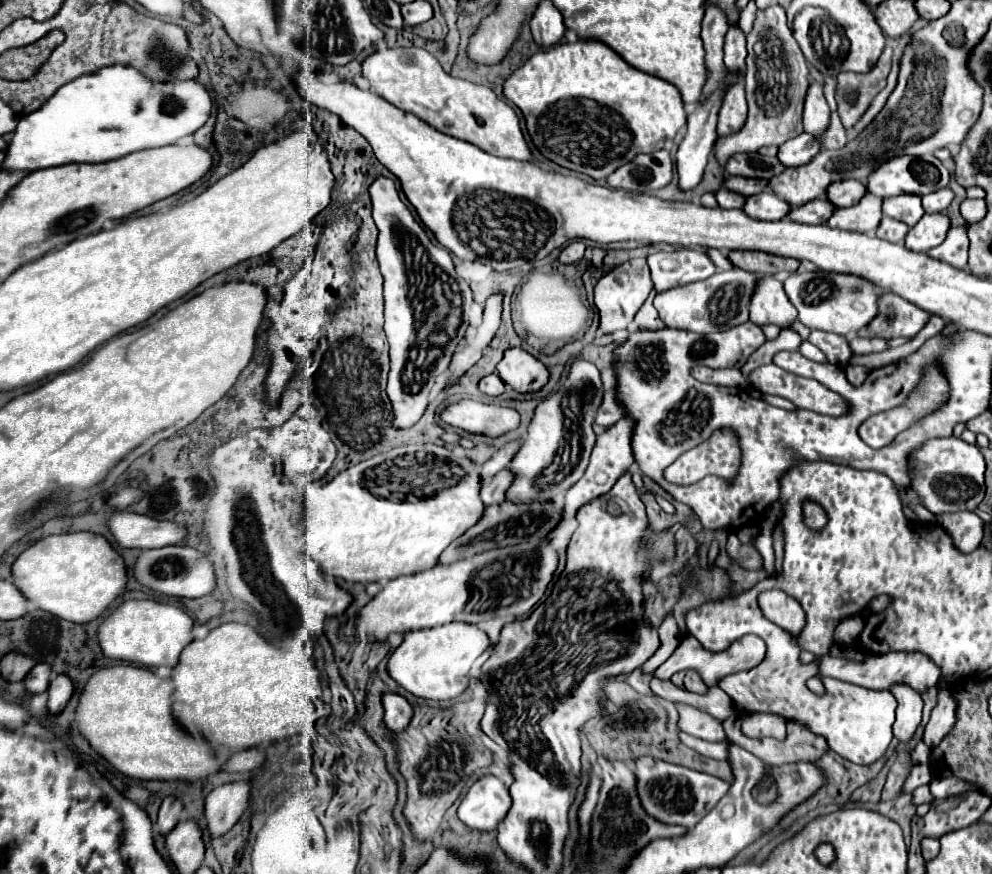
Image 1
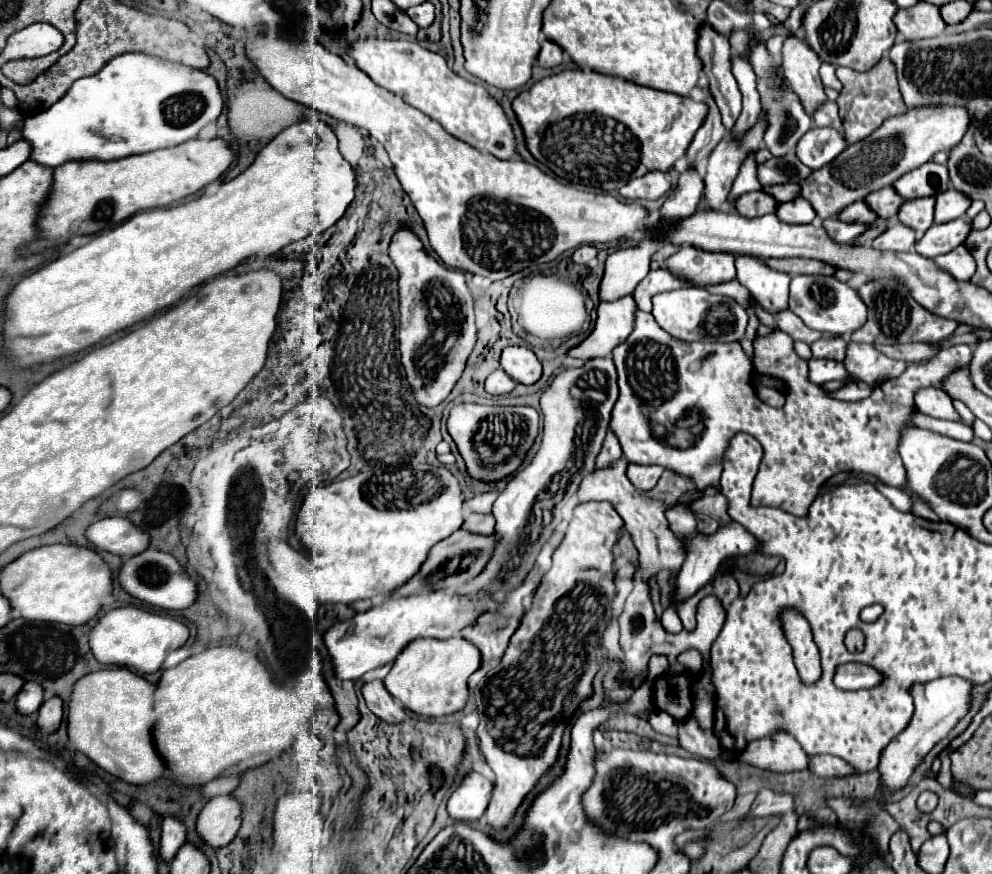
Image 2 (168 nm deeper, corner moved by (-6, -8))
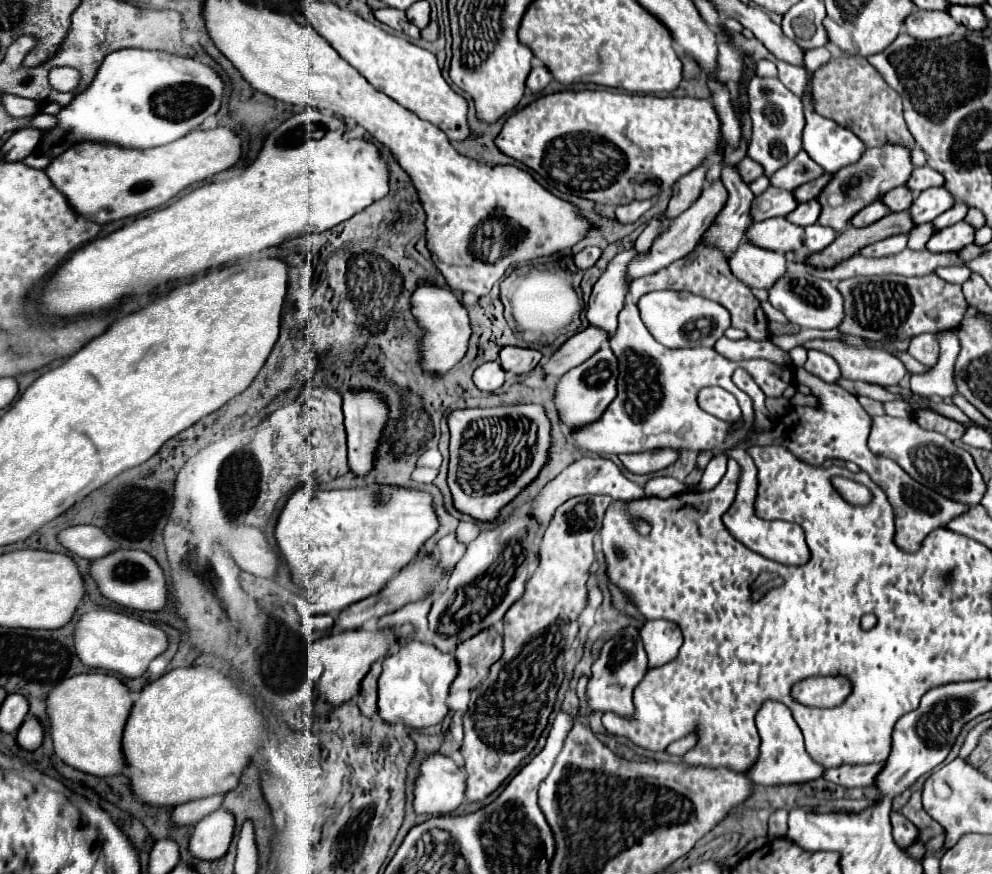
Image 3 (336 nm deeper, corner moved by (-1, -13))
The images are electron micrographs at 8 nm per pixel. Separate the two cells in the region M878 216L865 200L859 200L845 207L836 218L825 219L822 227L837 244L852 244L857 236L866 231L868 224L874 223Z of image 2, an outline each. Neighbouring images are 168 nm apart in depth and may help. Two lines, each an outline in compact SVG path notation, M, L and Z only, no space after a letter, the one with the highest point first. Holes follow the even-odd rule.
M859 200L845 207L836 218L844 223L872 224L878 219L878 216L865 200Z
M837 218L825 219L822 221L822 227L830 235L831 240L837 244L852 244L857 236L866 231L868 224L844 223Z

